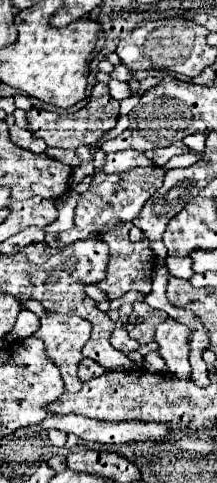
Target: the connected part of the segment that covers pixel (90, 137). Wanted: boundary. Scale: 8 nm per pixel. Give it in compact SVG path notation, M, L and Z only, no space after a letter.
M97 82L91 90L89 102L77 112L49 112L41 108L31 108L27 112L27 122L33 138L41 138L49 148L77 148L83 144L95 144L107 130L115 126L119 118L119 102L111 98L109 86Z

